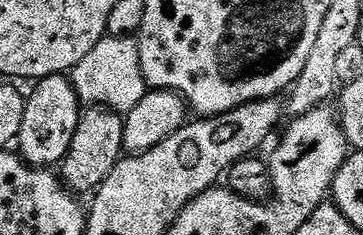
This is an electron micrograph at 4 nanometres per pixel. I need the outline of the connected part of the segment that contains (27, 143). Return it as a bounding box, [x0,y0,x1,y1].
[18,74,82,169]

